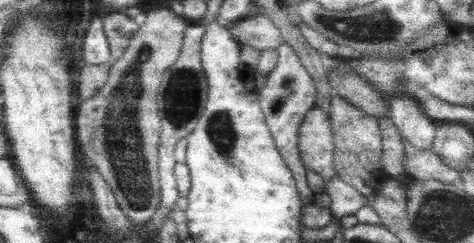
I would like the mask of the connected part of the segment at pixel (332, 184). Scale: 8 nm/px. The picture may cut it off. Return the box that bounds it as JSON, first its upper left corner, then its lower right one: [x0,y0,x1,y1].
[319,176,367,218]

